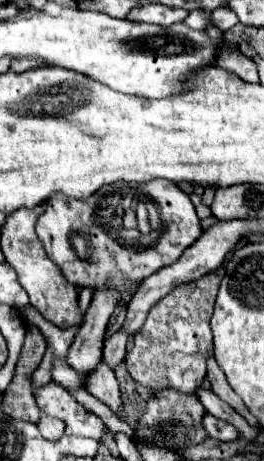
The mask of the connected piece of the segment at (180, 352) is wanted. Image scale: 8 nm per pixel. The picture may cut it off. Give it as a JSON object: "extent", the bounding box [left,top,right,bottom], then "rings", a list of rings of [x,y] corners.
{"extent":[125,266,225,394],"rings":[[[221,266],[203,276],[201,280],[181,284],[151,308],[145,326],[135,334],[133,348],[129,348],[125,356],[127,370],[133,376],[133,380],[151,390],[171,386],[179,392],[189,394],[193,394],[193,390],[205,380],[207,360],[213,356],[209,318],[213,314],[223,274],[225,270]]]}

